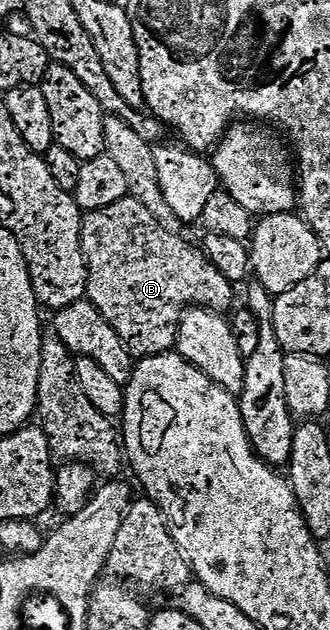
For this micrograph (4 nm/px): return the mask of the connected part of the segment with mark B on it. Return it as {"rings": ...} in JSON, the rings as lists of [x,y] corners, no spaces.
{"rings":[[[131,197],[115,201],[115,205],[107,205],[107,209],[90,211],[81,220],[81,248],[89,274],[85,282],[88,302],[93,303],[107,325],[119,333],[134,360],[170,354],[176,348],[177,329],[186,311],[195,307],[218,313],[230,310],[231,285],[227,277],[223,277],[223,273],[211,265],[204,250],[197,248],[196,251],[181,237],[176,231],[163,229],[163,225],[151,217],[151,212]]]}

